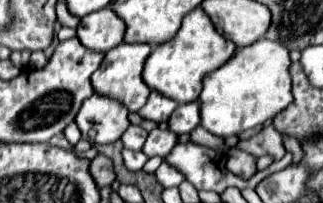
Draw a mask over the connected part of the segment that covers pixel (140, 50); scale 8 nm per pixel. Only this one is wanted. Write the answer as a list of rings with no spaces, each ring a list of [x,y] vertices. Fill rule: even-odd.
[[[122,42],[114,50],[108,50],[108,54],[102,60],[102,66],[92,74],[94,92],[100,94],[100,96],[106,96],[106,98],[112,98],[112,100],[122,102],[130,112],[138,112],[146,104],[146,98],[150,94],[150,88],[142,80],[144,60],[148,58],[150,52],[152,52],[150,46],[126,44],[126,42]]]

